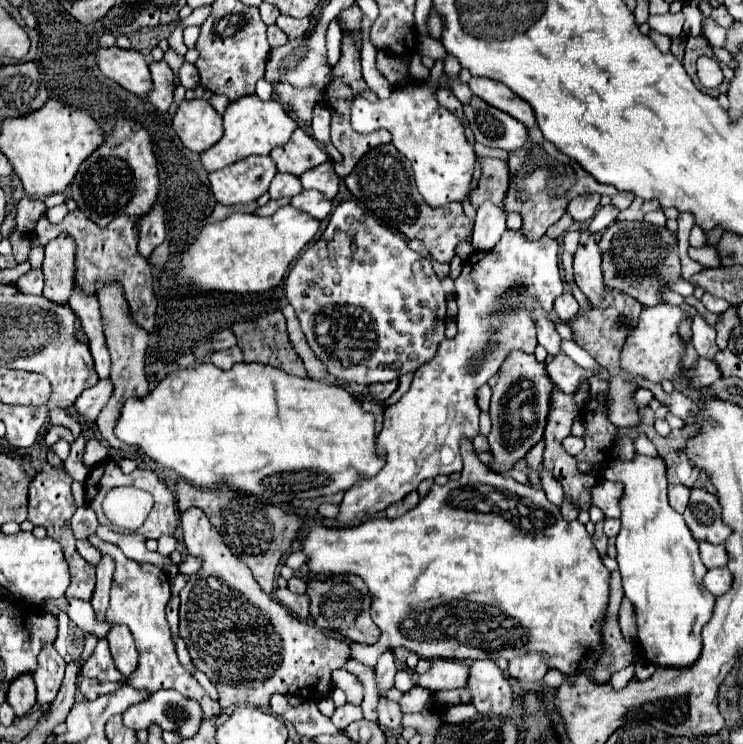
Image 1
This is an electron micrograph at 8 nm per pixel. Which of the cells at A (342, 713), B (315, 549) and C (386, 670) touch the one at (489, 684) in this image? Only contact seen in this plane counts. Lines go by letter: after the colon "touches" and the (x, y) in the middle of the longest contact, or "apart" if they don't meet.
A: apart
B: touches (482, 659)
C: apart

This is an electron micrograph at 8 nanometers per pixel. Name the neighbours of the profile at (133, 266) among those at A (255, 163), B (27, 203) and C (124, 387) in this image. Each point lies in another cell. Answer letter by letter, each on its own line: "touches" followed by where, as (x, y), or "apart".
A: apart
B: touches (36, 223)
C: touches (126, 304)

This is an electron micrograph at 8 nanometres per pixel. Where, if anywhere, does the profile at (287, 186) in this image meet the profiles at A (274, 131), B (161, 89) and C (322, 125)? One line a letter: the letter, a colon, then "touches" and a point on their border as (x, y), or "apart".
A: apart
B: apart
C: apart

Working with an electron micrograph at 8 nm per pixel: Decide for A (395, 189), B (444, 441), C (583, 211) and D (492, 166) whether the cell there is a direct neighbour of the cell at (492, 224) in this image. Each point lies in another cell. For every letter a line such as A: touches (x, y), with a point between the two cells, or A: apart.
A: touches (473, 229)
B: touches (494, 245)
C: apart
D: touches (489, 201)

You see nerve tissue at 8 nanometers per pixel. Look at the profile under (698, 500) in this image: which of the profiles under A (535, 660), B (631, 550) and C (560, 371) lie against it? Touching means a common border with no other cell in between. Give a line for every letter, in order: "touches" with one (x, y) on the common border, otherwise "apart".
A: apart
B: touches (689, 528)
C: apart

